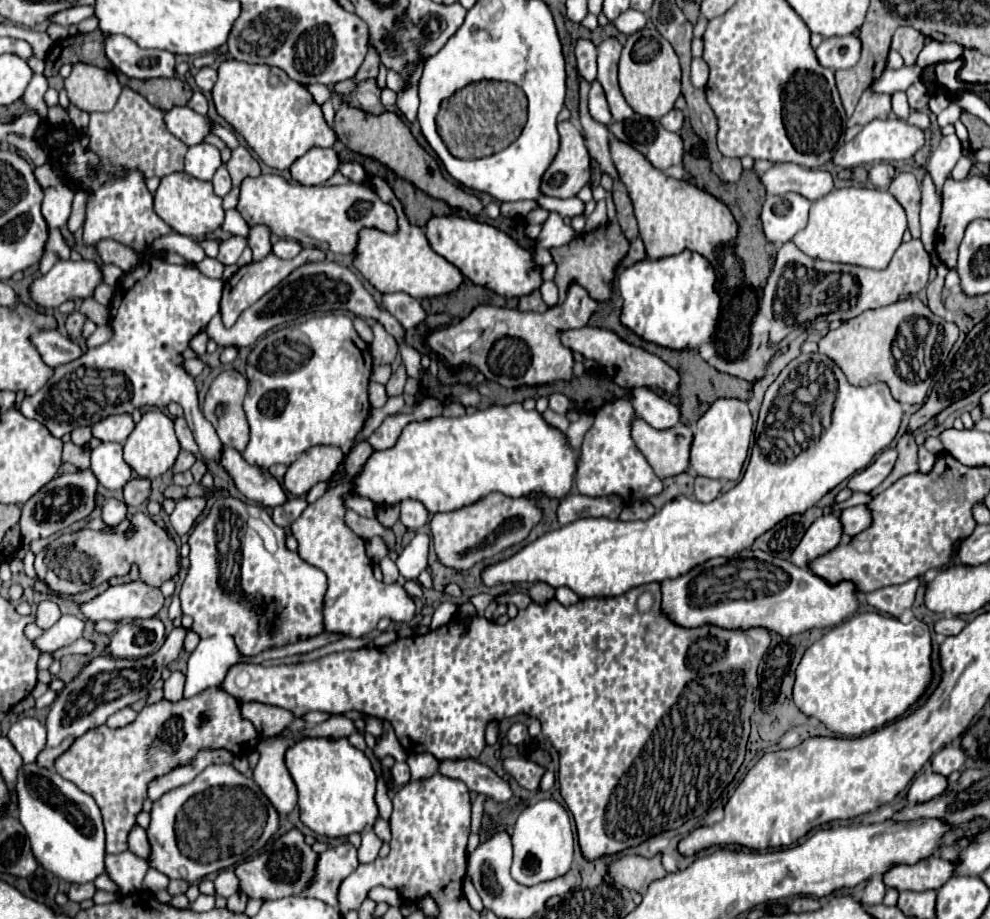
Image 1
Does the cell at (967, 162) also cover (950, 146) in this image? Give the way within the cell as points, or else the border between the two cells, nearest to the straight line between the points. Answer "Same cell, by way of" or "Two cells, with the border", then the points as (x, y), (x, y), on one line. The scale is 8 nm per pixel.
Two cells, with the border (950, 177), (951, 171), (953, 170), (958, 160), (963, 156), (963, 154)

